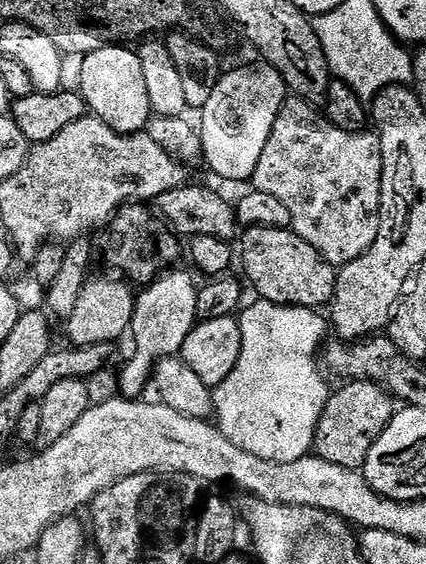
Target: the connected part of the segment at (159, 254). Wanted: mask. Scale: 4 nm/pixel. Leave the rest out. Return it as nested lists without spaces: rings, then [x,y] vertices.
[[[139,202],[124,204],[101,232],[104,262],[109,267],[116,268],[120,277],[126,278],[132,285],[139,284],[138,286],[151,284],[172,266],[178,265],[175,263],[179,260],[181,243],[180,237],[154,211],[151,213],[147,208],[150,207]]]

